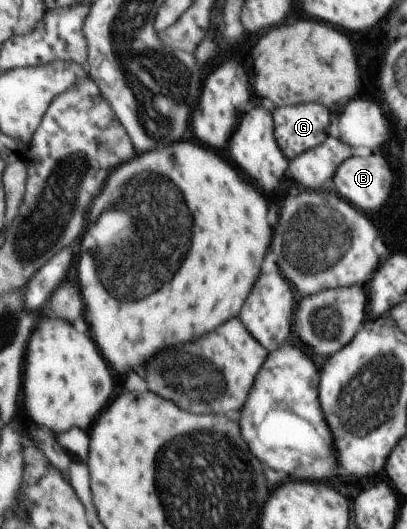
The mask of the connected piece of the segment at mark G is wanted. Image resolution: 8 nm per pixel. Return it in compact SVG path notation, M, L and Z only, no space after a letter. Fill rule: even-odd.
M321 104L277 107L272 116L275 140L288 160L323 144L331 122L329 109Z

